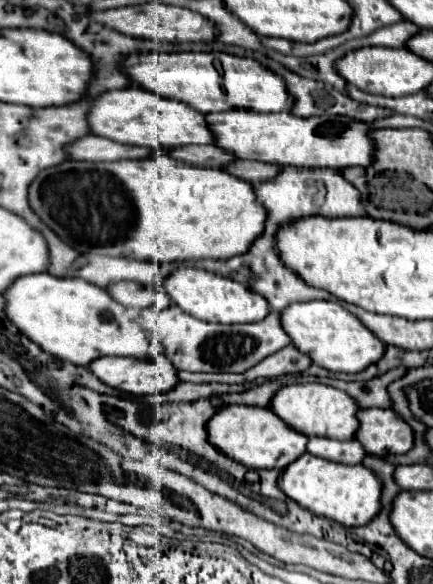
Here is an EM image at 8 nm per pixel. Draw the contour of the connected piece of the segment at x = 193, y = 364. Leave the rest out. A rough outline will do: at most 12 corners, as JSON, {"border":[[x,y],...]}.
{"border":[[179,307],[137,323],[181,371],[245,373],[291,345],[279,313],[205,323]]}

